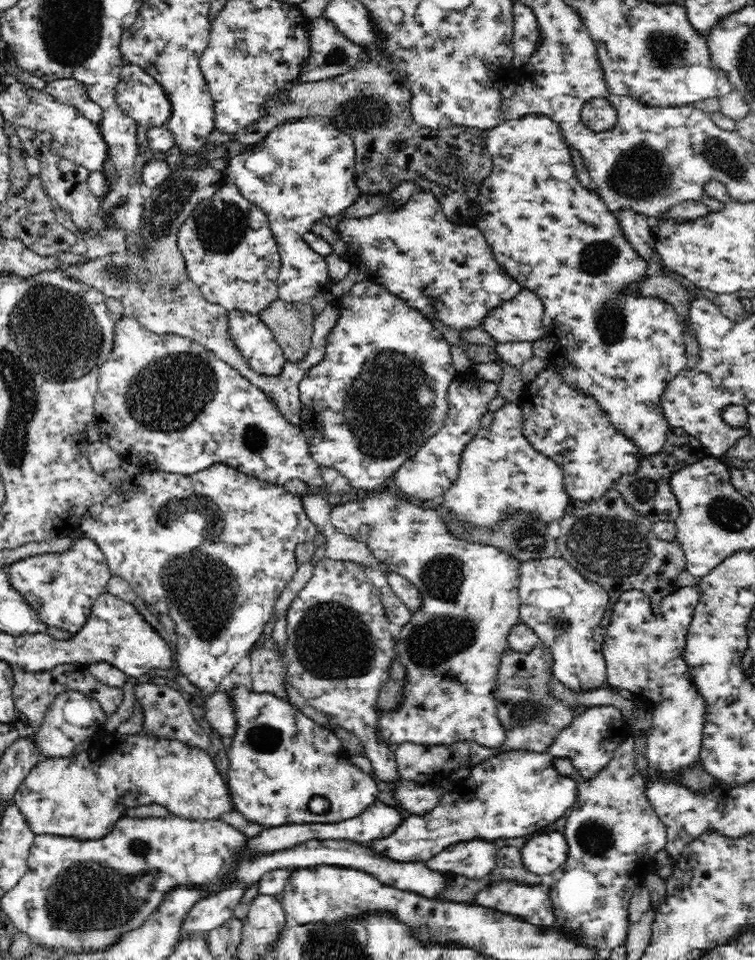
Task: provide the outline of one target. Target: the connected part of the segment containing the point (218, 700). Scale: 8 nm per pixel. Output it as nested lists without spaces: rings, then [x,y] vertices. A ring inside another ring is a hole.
[[[226,688],[219,691],[212,705],[208,706],[206,722],[214,736],[233,737],[238,730],[237,708],[232,698],[232,689]]]

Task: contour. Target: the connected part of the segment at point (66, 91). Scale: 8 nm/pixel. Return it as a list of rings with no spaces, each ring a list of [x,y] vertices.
[[[63,78],[62,80],[47,82],[44,90],[52,95],[56,101],[73,106],[99,126],[99,122],[102,120],[101,106],[90,100],[85,86],[78,80]]]

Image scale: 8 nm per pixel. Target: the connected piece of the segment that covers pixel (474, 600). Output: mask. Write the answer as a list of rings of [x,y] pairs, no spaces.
[[[375,491],[373,494],[367,494],[364,498],[360,498],[360,500],[348,500],[343,504],[338,503],[337,505],[331,510],[331,525],[338,532],[352,536],[358,542],[367,544],[370,552],[374,554],[374,558],[378,558],[380,562],[386,563],[390,571],[394,571],[404,576],[404,578],[409,579],[421,591],[421,609],[418,609],[417,612],[411,611],[412,618],[410,622],[401,626],[397,638],[397,657],[405,668],[403,700],[397,707],[398,709],[380,714],[378,726],[378,737],[380,737],[380,741],[392,747],[400,746],[404,742],[423,746],[448,746],[463,741],[476,742],[478,745],[486,747],[489,750],[501,746],[502,742],[505,742],[506,732],[502,729],[497,718],[494,690],[498,680],[497,674],[502,653],[508,649],[508,636],[512,627],[520,622],[519,608],[521,598],[519,597],[518,589],[521,578],[519,575],[520,562],[518,562],[518,559],[500,549],[494,548],[492,545],[471,544],[470,541],[464,540],[464,538],[458,538],[452,531],[451,523],[441,515],[440,511],[437,509],[434,510],[434,508],[422,508],[422,506],[418,506],[414,502],[408,502],[392,492]]]

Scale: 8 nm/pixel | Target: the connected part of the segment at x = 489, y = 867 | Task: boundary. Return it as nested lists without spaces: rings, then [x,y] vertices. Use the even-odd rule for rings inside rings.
[[[472,839],[467,842],[458,842],[457,844],[448,846],[439,854],[436,854],[432,860],[428,859],[426,866],[432,870],[441,873],[456,873],[464,875],[466,878],[478,879],[490,871],[494,870],[496,862],[496,854],[500,848],[496,848],[494,842],[484,839]]]

